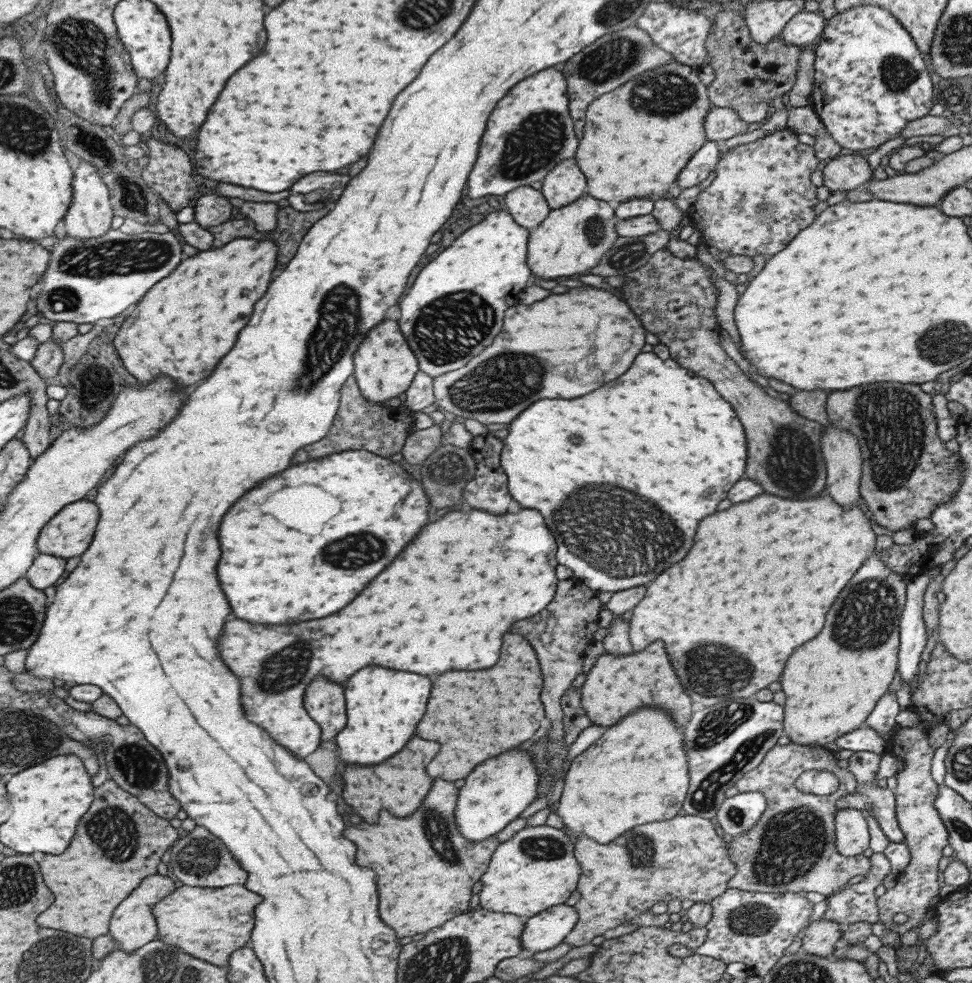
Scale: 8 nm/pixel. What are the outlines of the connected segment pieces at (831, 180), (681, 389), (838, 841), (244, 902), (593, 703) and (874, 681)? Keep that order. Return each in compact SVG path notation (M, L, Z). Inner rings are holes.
M853 152L836 155L821 170L822 185L831 192L863 187L872 178L872 170L865 160Z
M641 352L629 370L619 378L607 382L605 386L573 398L573 400L537 400L525 412L517 416L508 424L507 435L502 440L499 464L505 473L508 493L513 500L523 508L535 508L549 528L551 536L557 542L555 560L569 568L572 576L579 579L587 588L601 592L617 592L639 585L647 585L667 566L675 564L683 558L683 554L693 544L693 534L697 522L715 512L715 504L725 498L725 492L733 486L733 482L743 476L745 470L745 438L739 420L731 406L713 390L713 386L703 378L691 378L685 374L683 367L667 368L663 362L651 354ZM645 522L653 522L653 528L645 528Z
M844 808L834 814L834 845L841 856L855 856L868 847L868 827L860 810Z
M233 884L229 888L181 885L152 908L157 925L155 939L165 940L165 944L173 944L181 952L209 964L227 966L231 952L247 945L254 925L253 908L259 902L261 896L245 890L241 884Z
M653 642L639 652L624 655L603 653L595 659L580 686L580 706L591 724L609 728L625 715L639 708L667 710L677 726L683 726L691 716L691 702L685 696L661 642Z
M877 535L873 556L855 572L849 584L839 592L837 600L825 616L823 630L809 642L801 644L789 656L781 674L780 689L785 694L782 730L791 743L823 747L835 738L865 727L865 718L871 714L879 698L887 691L897 670L897 632L900 614L905 602L906 581L878 558L878 554L893 544L891 537Z

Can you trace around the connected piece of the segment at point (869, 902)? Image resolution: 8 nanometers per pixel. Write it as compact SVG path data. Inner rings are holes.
M872 853L868 859L870 869L861 881L851 883L849 887L841 888L841 891L825 897L827 909L821 917L838 922L841 928L854 922L872 924L878 920L878 908L873 890L881 884L890 866L883 853Z

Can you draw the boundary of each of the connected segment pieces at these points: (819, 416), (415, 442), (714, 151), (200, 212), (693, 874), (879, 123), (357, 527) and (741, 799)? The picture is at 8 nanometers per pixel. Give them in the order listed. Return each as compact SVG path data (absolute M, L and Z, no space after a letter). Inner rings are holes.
M793 390L793 394L786 399L788 399L790 407L803 418L818 422L823 427L831 425L825 412L825 392Z
M439 426L425 429L412 429L406 436L404 445L400 450L403 460L409 464L420 463L428 454L433 452L440 444Z
M705 141L703 146L696 150L691 158L685 163L685 166L676 176L677 190L685 190L691 188L705 180L709 176L709 172L714 170L715 165L720 157L720 143L713 141Z
M215 194L203 195L193 203L194 222L201 228L211 228L230 218L233 206L227 198Z
M689 814L675 815L665 822L642 824L607 844L596 843L595 840L578 834L572 853L580 868L576 884L580 898L572 906L578 917L572 930L562 940L571 947L589 944L595 936L602 935L609 928L624 924L626 920L641 914L641 911L646 911L659 901L667 903L671 898L678 898L681 901L687 898L692 900L695 906L702 902L707 904L727 889L728 880L735 872L728 848L721 841L721 837L715 834L715 828L709 819Z
M857 6L836 13L826 20L820 40L815 45L813 84L808 96L808 107L840 148L851 151L877 148L886 140L897 137L910 120L927 115L935 104L933 84L923 63L925 56L887 10L879 6Z
M365 450L336 452L259 482L225 512L217 528L221 548L217 580L231 614L245 622L289 624L321 618L349 604L423 524L427 524L427 498L421 484L409 478L401 466Z
M741 792L723 799L714 817L723 833L733 838L755 826L765 805L760 792Z

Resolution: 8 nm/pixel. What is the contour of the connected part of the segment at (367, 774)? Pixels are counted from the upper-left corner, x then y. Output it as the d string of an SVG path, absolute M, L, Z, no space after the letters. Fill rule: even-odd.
M413 736L411 740L407 740L407 744L401 748L401 752L395 752L391 758L375 764L373 768L371 765L353 766L353 764L349 764L349 766L345 766L343 774L341 774L343 800L349 806L353 804L353 810L369 824L375 822L377 810L387 810L389 814L393 810L393 816L407 816L421 804L423 796L429 790L431 778L425 774L423 768L435 756L437 748L439 748L437 742L421 740L419 736ZM391 774L397 774L397 776L393 776L393 784L391 784ZM375 804L377 804L377 808L375 808Z

